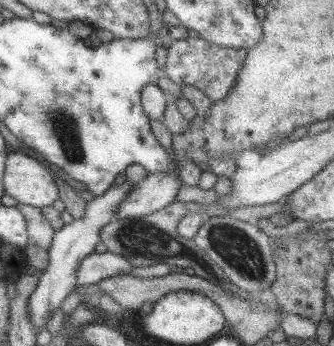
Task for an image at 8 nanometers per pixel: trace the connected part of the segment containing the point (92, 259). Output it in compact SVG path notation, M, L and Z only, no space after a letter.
M103 250L101 253L89 253L81 260L76 274L77 286L94 285L109 277L117 275L129 275L130 269L134 268L125 257Z

